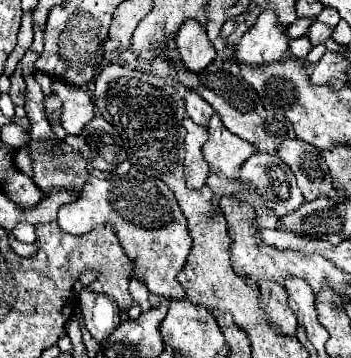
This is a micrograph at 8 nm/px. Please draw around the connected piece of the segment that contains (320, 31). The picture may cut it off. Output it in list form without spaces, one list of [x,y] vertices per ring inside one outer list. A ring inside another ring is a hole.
[[[315,21],[311,27],[309,27],[309,33],[307,33],[307,39],[311,41],[311,45],[319,45],[323,39],[327,39],[329,35],[333,33],[333,29],[321,21]]]

